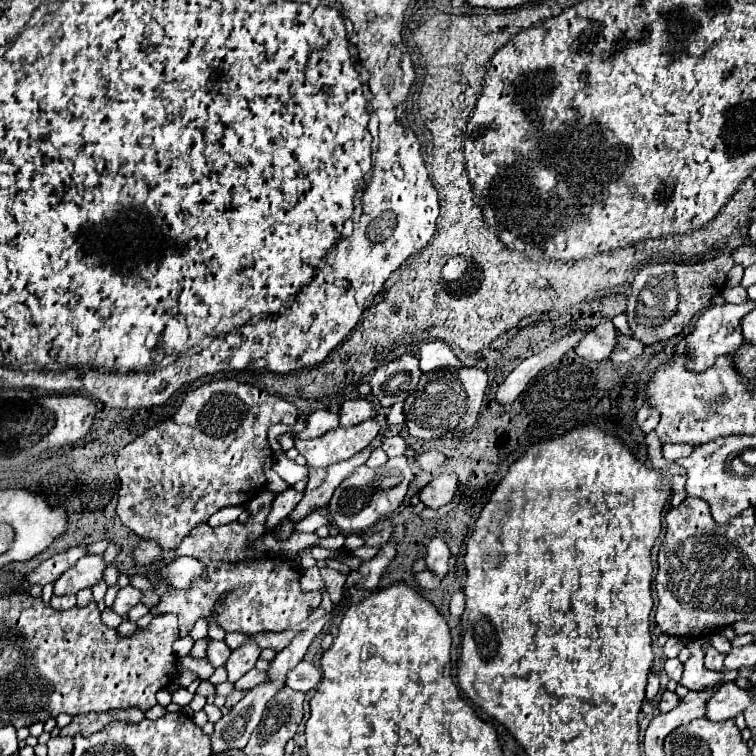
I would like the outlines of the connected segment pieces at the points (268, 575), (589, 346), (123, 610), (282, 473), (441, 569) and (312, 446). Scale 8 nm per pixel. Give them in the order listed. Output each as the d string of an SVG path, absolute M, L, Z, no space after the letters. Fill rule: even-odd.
M270 504L262 506L262 510L252 514L246 524L230 522L216 528L208 524L198 524L196 528L192 528L182 544L174 550L174 558L192 556L204 564L206 572L196 578L186 590L170 588L150 612L176 614L180 638L184 638L192 630L198 618L206 618L208 622L214 620L226 632L242 634L282 632L306 620L310 612L318 608L322 600L320 592L302 592L300 570L284 560L280 554L252 550L252 544L268 532L266 518L270 510ZM212 614L216 614L216 618L212 618Z
M602 322L594 326L594 332L588 332L582 338L582 344L578 344L578 350L574 350L580 358L586 360L606 360L616 346L614 338L614 324Z
M132 586L120 588L120 590L118 590L118 596L116 596L114 604L112 604L112 610L124 618L124 616L128 614L128 610L130 610L134 604L140 602L140 596L142 596L140 590L136 590L136 588L132 588Z
M278 454L276 456L276 460L274 460L274 464L272 464L272 468L276 470L276 474L288 484L288 486L292 486L294 482L298 482L300 478L304 478L306 474L308 474L308 466L298 466L294 460L288 460L286 458L286 454Z
M434 538L428 544L428 552L426 552L426 568L436 574L438 578L442 578L448 572L448 558L450 558L450 550L446 546L446 542L442 538Z
M370 418L370 420L364 420L362 424L356 424L352 428L334 428L314 440L296 440L296 450L308 460L310 468L324 468L324 466L348 460L350 456L358 454L378 436L378 432L380 432L380 424L374 418Z

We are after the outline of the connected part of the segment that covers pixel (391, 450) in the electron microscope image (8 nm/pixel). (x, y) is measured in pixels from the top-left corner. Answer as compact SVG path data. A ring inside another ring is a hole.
M392 436L392 438L386 438L386 440L382 442L382 450L388 454L388 458L402 456L404 450L406 450L406 442L404 442L404 438L400 438L400 436Z

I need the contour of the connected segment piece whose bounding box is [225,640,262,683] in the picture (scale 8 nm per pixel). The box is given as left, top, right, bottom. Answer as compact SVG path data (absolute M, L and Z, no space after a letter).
M246 640L246 646L236 648L230 654L230 662L225 665L228 674L228 681L235 683L241 678L248 670L255 667L257 660L260 657L262 648L256 646L254 640Z

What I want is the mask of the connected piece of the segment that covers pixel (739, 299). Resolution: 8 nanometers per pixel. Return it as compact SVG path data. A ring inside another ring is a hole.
M734 286L734 288L724 288L720 292L720 296L730 302L730 304L742 304L746 300L746 290L742 286Z

